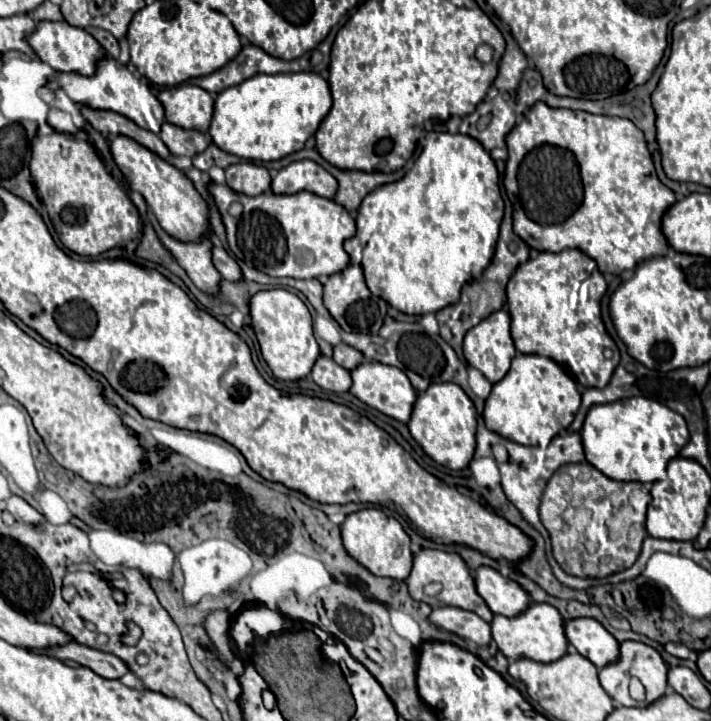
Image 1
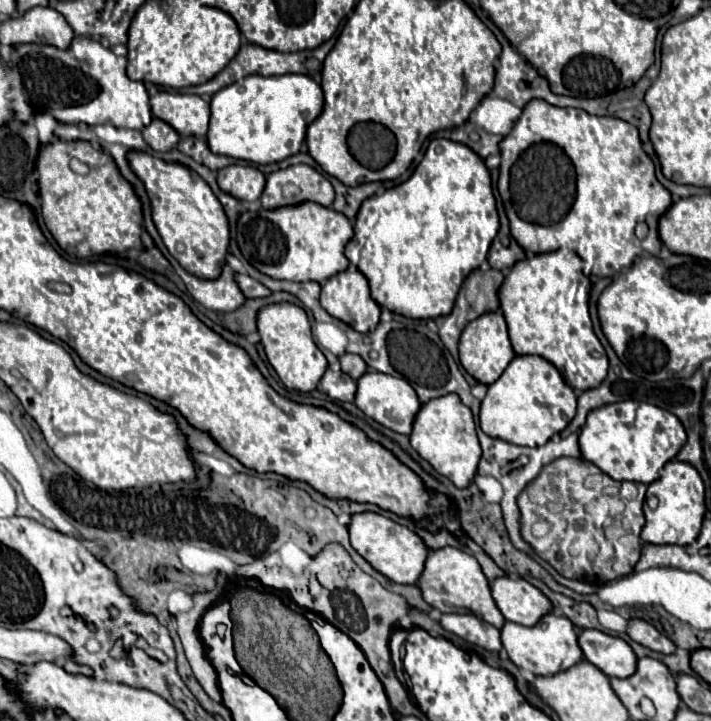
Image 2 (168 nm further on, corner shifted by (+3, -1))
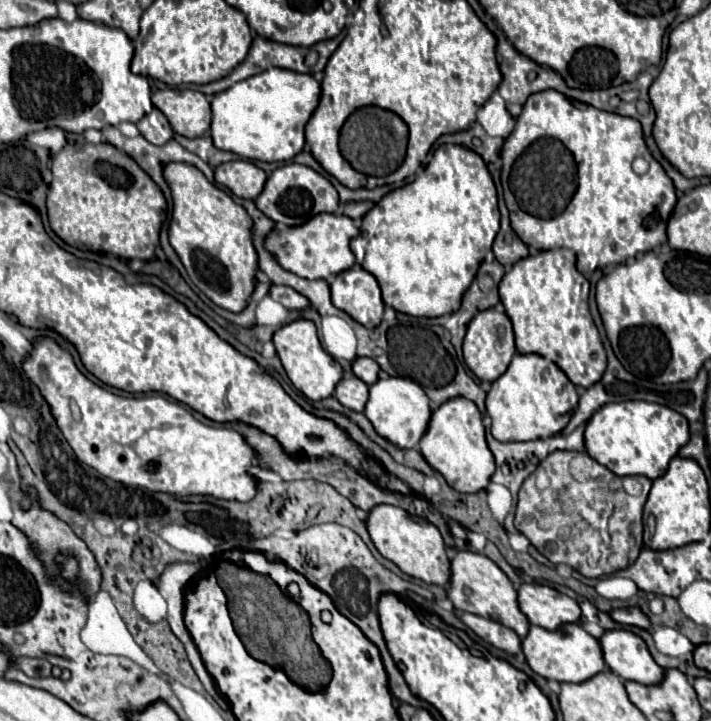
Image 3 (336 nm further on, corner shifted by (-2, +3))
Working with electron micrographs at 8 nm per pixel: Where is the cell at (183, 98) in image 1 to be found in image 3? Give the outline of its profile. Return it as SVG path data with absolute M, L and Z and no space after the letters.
M158 90L152 104L162 110L172 130L186 138L198 138L210 130L210 102L196 90Z

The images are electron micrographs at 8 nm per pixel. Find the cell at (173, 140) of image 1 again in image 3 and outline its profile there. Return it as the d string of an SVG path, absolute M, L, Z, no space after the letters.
M154 108L150 114L146 114L142 120L138 120L136 126L138 126L140 134L142 134L148 142L152 142L152 144L156 144L156 146L166 144L166 142L174 136L174 132L172 132L172 128L170 128L166 116L164 116L160 110L156 110L156 108Z

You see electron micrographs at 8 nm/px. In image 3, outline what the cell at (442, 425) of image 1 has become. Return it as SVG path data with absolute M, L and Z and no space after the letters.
M452 398L432 412L430 426L420 440L420 452L426 462L438 470L446 482L464 494L480 492L488 486L490 476L496 470L494 456L486 444L486 430L482 424L482 414L474 402L466 398Z

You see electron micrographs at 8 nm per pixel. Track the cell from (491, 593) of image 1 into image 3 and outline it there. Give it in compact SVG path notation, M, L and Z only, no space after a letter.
M522 584L518 602L530 624L546 630L560 630L564 624L580 622L582 616L576 600L542 584Z

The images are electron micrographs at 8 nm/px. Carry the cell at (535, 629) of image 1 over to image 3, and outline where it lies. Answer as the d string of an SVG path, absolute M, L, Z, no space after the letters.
M566 624L556 632L544 630L540 626L532 626L528 636L522 642L522 650L528 660L528 666L546 680L580 684L580 682L608 670L608 666L602 658L600 642L594 636L590 636L580 624Z

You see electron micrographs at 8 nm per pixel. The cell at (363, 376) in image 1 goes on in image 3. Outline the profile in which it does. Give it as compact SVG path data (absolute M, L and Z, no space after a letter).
M384 376L370 386L370 400L366 404L364 414L382 438L386 438L396 448L406 450L406 448L416 448L420 438L426 434L432 410L430 410L430 400L414 380Z

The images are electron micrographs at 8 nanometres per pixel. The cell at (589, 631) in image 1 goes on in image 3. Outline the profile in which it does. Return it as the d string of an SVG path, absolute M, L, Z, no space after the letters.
M608 630L602 638L604 660L610 670L624 680L654 686L664 680L666 670L654 662L644 640L628 630Z

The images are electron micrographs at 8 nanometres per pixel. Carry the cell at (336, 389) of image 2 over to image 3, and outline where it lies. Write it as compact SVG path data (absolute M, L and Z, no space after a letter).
M346 372L344 378L340 380L334 396L348 410L362 412L364 406L366 406L366 402L368 402L368 386L362 380L358 380L352 372Z

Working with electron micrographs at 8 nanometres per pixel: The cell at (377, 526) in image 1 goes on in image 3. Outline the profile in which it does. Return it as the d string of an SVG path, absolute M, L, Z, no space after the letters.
M376 506L370 510L368 520L366 520L370 538L378 552L392 560L402 572L406 572L412 578L418 578L428 584L436 584L446 588L450 582L450 558L446 554L444 540L438 532L438 528L428 522L426 518L410 516L406 510L396 508L396 506Z

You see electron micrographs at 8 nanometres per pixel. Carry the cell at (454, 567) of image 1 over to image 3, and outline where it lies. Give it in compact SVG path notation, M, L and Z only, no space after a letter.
M464 550L464 552L458 552L454 556L454 560L452 560L452 580L450 580L450 586L448 586L448 598L454 602L456 610L496 620L496 622L516 630L516 634L522 636L522 638L528 634L530 622L518 606L516 588L512 586L510 578L484 554Z

